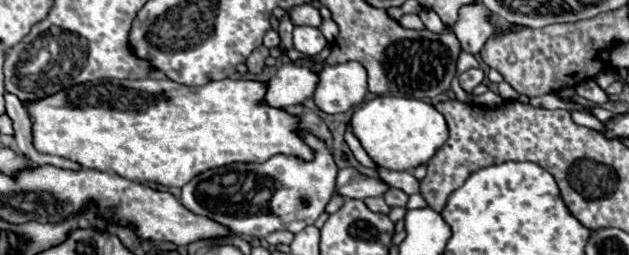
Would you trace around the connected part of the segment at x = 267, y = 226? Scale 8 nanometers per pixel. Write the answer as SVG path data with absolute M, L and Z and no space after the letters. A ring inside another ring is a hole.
M306 129L296 133L314 151L314 159L304 161L294 155L274 155L264 163L230 163L208 169L182 187L182 205L244 237L262 239L278 229L300 233L324 213L328 201L336 193L338 165L320 137Z

